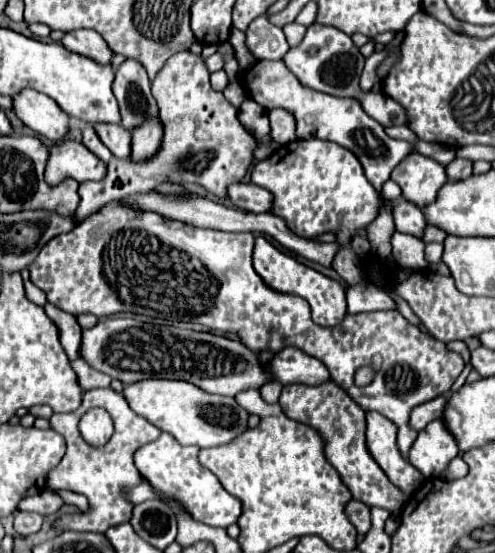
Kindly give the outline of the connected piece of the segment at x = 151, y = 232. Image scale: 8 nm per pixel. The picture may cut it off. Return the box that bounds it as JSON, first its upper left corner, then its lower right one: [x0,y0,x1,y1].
[31,201,465,459]

